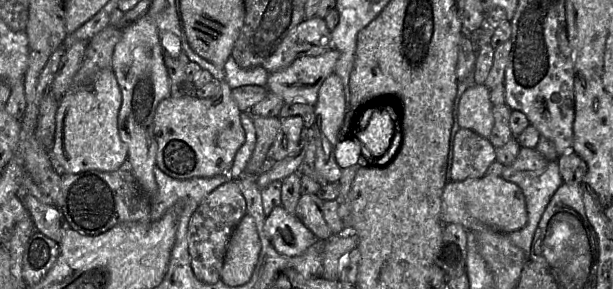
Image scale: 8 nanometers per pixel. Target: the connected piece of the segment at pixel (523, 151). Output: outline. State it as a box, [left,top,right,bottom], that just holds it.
[501,147,564,259]

